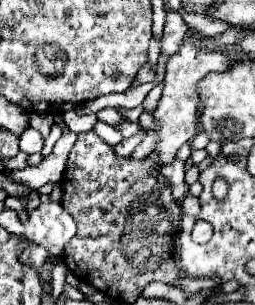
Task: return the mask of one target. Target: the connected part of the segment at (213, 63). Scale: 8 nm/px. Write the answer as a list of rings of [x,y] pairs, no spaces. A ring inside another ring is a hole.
[[[196,37],[184,39],[180,49],[168,59],[164,91],[162,91],[160,103],[154,111],[156,119],[160,121],[160,129],[158,129],[160,143],[154,151],[154,153],[158,153],[158,163],[160,165],[166,165],[166,163],[174,161],[178,149],[196,135],[196,129],[198,129],[198,93],[196,93],[198,83],[208,73],[226,71],[230,65],[232,65],[230,55],[226,51],[222,51],[222,49],[214,49],[214,51],[202,49],[202,45],[196,41]]]

